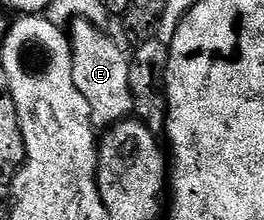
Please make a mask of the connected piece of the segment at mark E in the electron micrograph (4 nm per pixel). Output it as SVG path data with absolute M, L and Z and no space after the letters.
M74 20L69 25L71 43L71 62L73 63L73 83L77 83L77 91L85 95L85 103L89 103L91 124L96 130L106 131L118 121L126 121L132 116L135 104L129 91L128 54L114 41L114 36L105 34L93 23Z

